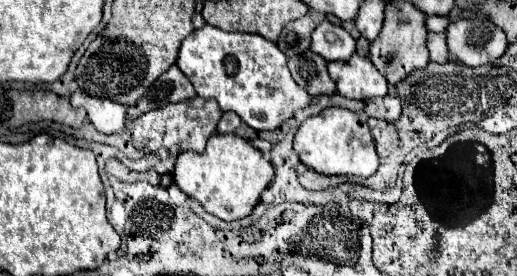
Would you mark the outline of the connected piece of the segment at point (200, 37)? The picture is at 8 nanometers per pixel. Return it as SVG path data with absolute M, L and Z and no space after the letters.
M204 24L186 36L178 50L176 66L188 76L196 94L214 98L222 112L236 112L254 130L274 130L290 120L296 110L310 104L310 96L292 80L286 56L278 46L258 34L224 32Z

